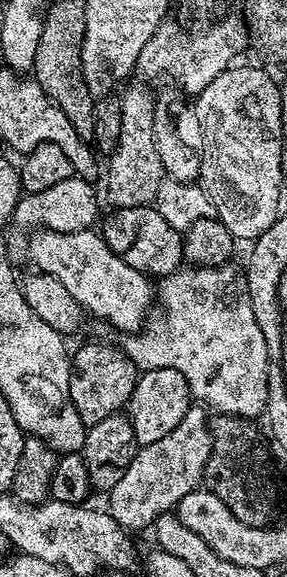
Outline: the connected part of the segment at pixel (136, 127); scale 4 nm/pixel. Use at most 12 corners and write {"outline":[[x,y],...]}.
{"outline":[[120,93],[120,137],[109,154],[114,209],[149,205],[164,170],[155,96]]}

